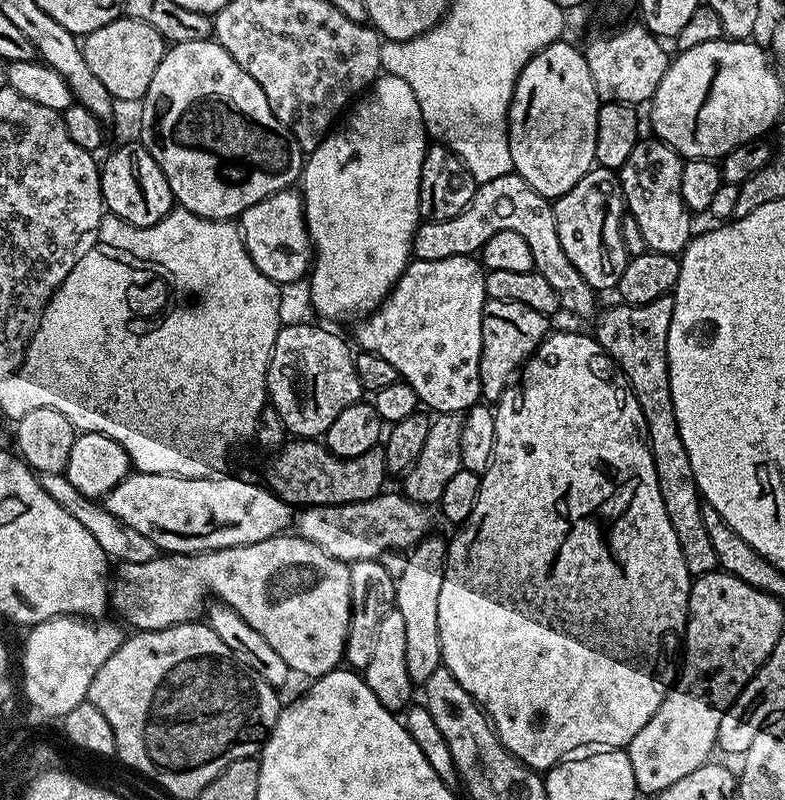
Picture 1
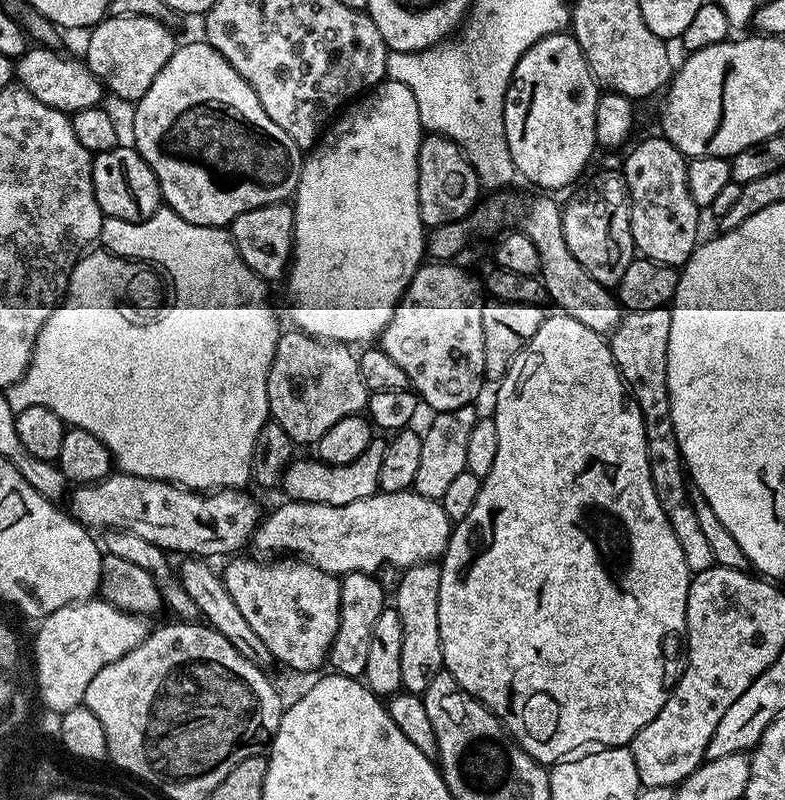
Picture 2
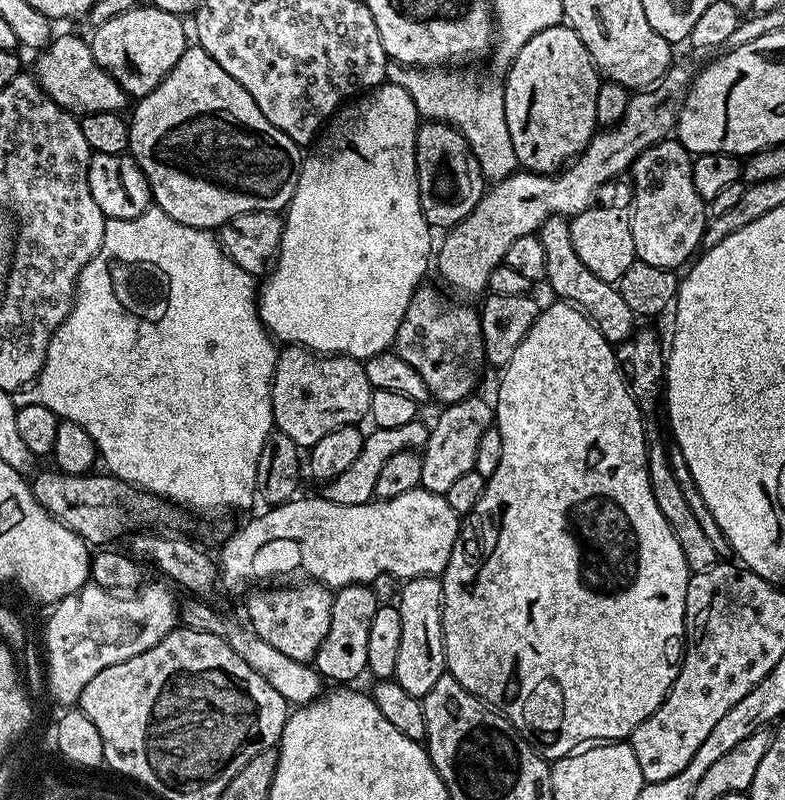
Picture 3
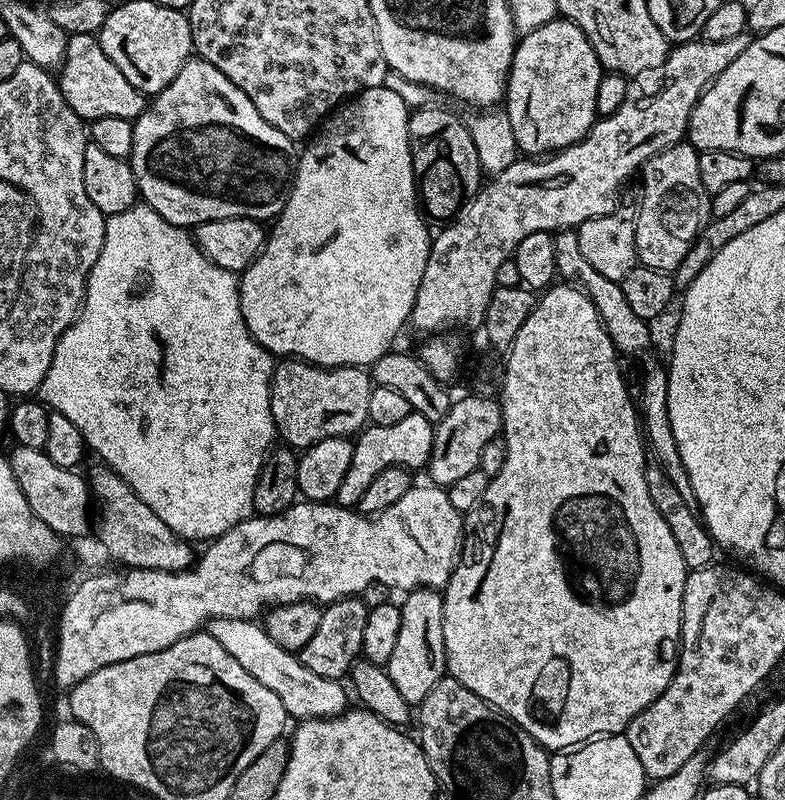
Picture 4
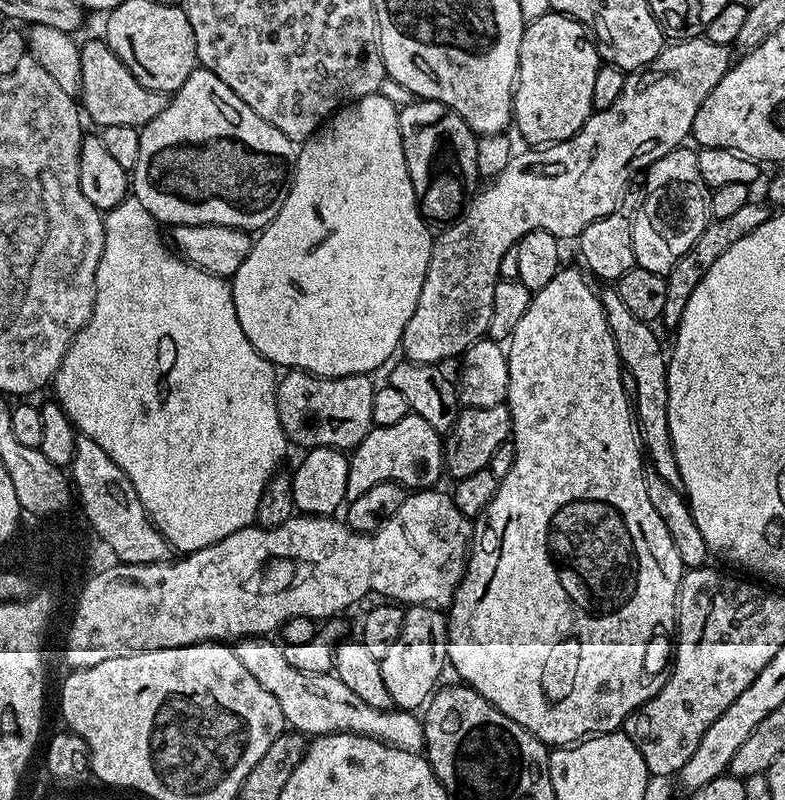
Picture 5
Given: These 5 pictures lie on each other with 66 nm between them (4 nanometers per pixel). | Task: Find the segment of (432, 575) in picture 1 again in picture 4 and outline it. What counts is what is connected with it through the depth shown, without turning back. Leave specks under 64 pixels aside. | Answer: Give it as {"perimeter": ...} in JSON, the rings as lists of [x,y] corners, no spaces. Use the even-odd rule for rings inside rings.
{"perimeter":[[[418,588],[407,593],[408,601],[400,604],[400,613],[402,614],[402,626],[398,629],[398,643],[394,645],[394,654],[390,654],[386,665],[390,674],[390,682],[398,686],[402,693],[402,698],[413,706],[419,706],[434,690],[434,682],[438,682],[446,674],[446,650],[444,649],[444,639],[442,638],[442,618],[444,617],[444,597],[439,591],[430,588]]]}

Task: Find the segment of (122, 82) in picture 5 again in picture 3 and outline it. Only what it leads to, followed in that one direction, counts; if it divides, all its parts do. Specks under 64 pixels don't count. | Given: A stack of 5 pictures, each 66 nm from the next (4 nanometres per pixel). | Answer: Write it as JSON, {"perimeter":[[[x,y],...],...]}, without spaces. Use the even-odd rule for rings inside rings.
{"perimeter":[[[57,35],[39,53],[36,60],[34,75],[40,83],[40,88],[58,106],[73,114],[98,114],[99,112],[123,113],[124,103],[129,103],[130,98],[114,82],[110,73],[102,68],[94,58],[92,45],[87,39],[80,36],[60,36]]]}

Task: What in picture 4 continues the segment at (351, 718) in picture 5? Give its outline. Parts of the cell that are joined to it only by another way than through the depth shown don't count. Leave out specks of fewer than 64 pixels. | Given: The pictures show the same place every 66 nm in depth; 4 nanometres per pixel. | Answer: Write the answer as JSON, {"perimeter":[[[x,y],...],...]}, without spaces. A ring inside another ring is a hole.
{"perimeter":[[[213,616],[207,621],[206,631],[214,637],[218,646],[222,646],[222,650],[226,650],[226,654],[230,654],[230,658],[234,658],[234,662],[238,662],[238,666],[242,666],[248,674],[253,675],[258,682],[282,699],[289,717],[296,720],[324,719],[338,716],[347,709],[346,692],[343,688],[345,685],[341,681],[314,673],[300,661],[297,653],[288,652],[278,646],[278,642],[274,642],[274,638],[270,638],[268,631],[256,620]]]}

